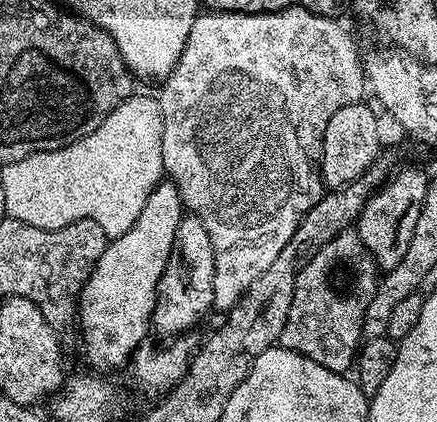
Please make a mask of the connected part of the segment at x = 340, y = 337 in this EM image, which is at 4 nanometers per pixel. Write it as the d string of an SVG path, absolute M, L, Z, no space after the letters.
M356 229L343 231L333 237L298 273L298 281L294 285L294 301L290 301L290 313L286 317L286 325L280 334L279 346L290 349L294 353L302 353L310 357L310 361L318 361L331 371L348 373L353 370L364 334L364 318L366 305L370 305L370 297L374 297L378 271L360 240L360 232Z

